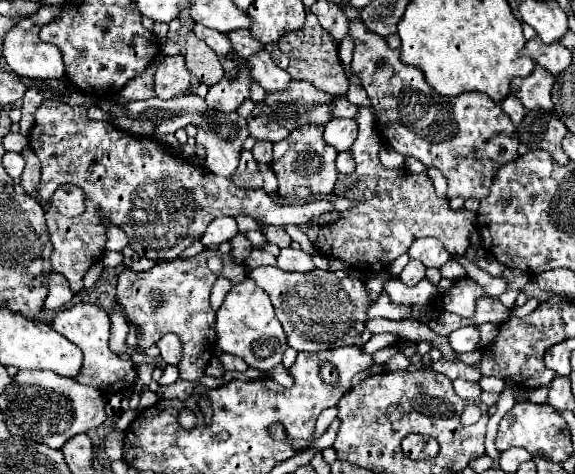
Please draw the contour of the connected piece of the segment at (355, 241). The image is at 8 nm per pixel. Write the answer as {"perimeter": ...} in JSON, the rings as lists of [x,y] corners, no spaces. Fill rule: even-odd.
{"perimeter":[[[360,105],[356,113],[358,137],[352,145],[352,155],[356,161],[356,171],[352,175],[340,175],[334,193],[356,199],[358,205],[346,213],[328,213],[316,217],[308,223],[308,227],[318,225],[318,233],[306,233],[316,249],[320,249],[328,257],[336,257],[348,263],[352,269],[364,271],[366,275],[380,273],[390,267],[390,263],[408,253],[410,245],[418,237],[436,237],[442,245],[454,255],[464,255],[470,245],[470,231],[474,229],[476,213],[458,209],[448,209],[446,197],[436,197],[434,185],[428,175],[414,175],[408,169],[384,169],[378,161],[380,139],[374,135],[374,113],[370,107]]]}

